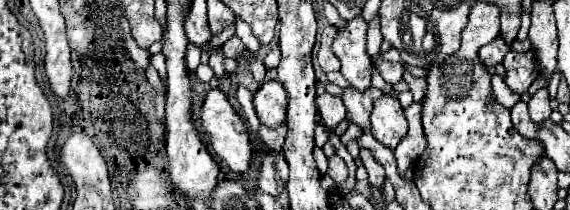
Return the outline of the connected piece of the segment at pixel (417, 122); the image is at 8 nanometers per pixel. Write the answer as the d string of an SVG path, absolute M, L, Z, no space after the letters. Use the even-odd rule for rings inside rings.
M413 103L409 109L405 109L405 117L409 121L409 133L407 137L397 145L395 159L397 159L397 173L399 177L405 177L405 171L411 169L421 153L427 147L427 139L423 135L423 123L421 123L421 103Z

